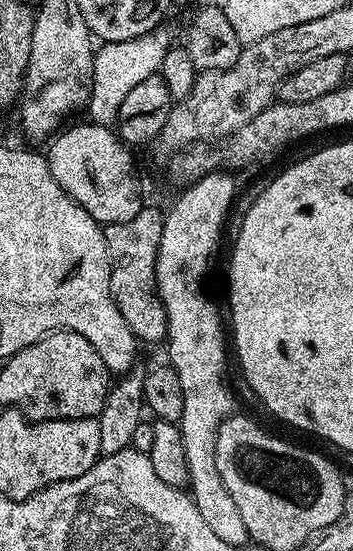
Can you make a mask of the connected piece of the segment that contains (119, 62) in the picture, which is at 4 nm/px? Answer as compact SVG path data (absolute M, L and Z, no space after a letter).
M155 33L143 34L134 40L122 40L121 42L105 42L92 55L92 87L90 88L90 100L86 107L86 114L93 123L111 127L116 117L120 115L122 100L146 76L154 76L160 69L161 51L156 51Z

